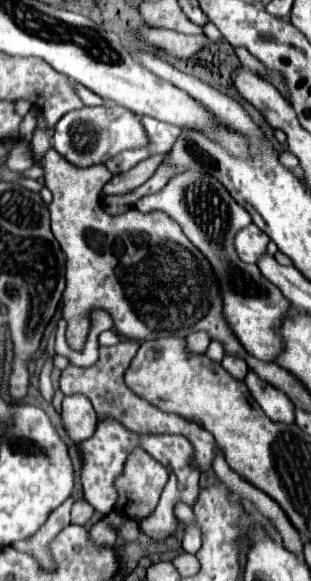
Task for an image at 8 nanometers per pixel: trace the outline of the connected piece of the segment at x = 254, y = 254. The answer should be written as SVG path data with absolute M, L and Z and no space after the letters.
M250 224L236 234L234 248L236 248L236 254L240 260L244 260L248 264L256 264L260 254L266 252L268 242L270 242L270 238L256 224Z

